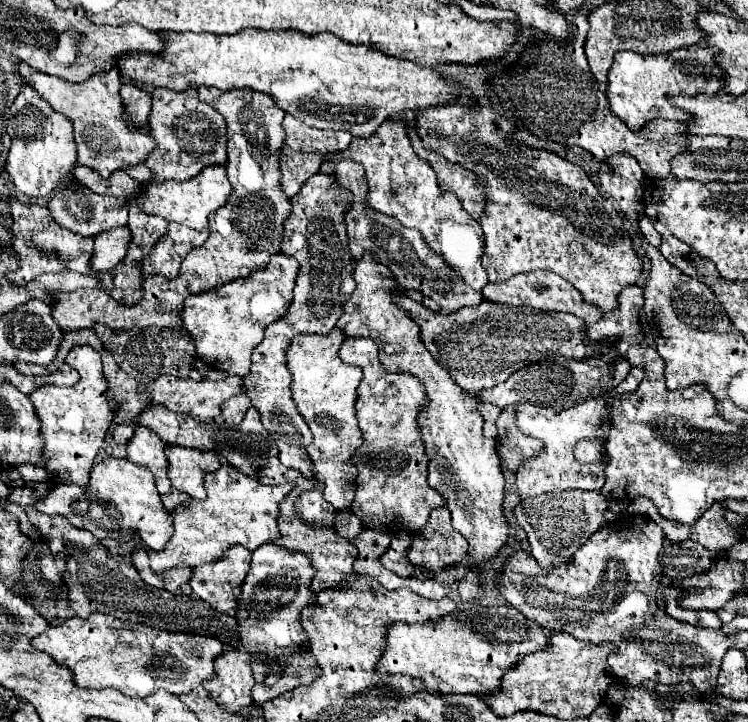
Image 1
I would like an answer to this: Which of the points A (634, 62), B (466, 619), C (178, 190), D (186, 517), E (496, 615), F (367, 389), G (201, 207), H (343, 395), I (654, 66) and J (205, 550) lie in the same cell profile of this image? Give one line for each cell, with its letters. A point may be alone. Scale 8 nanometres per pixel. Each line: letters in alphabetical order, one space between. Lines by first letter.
A I
B E
C G
D J
F
H

